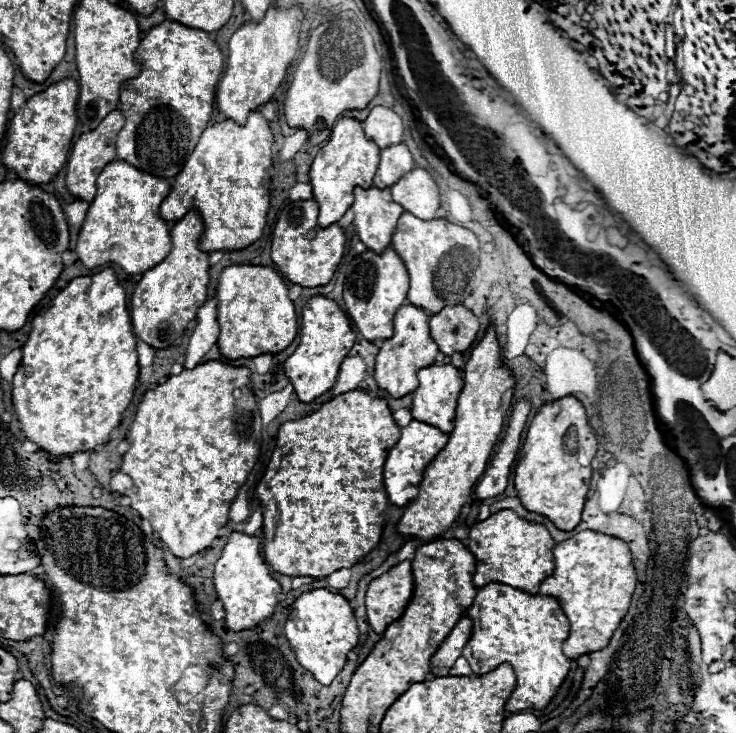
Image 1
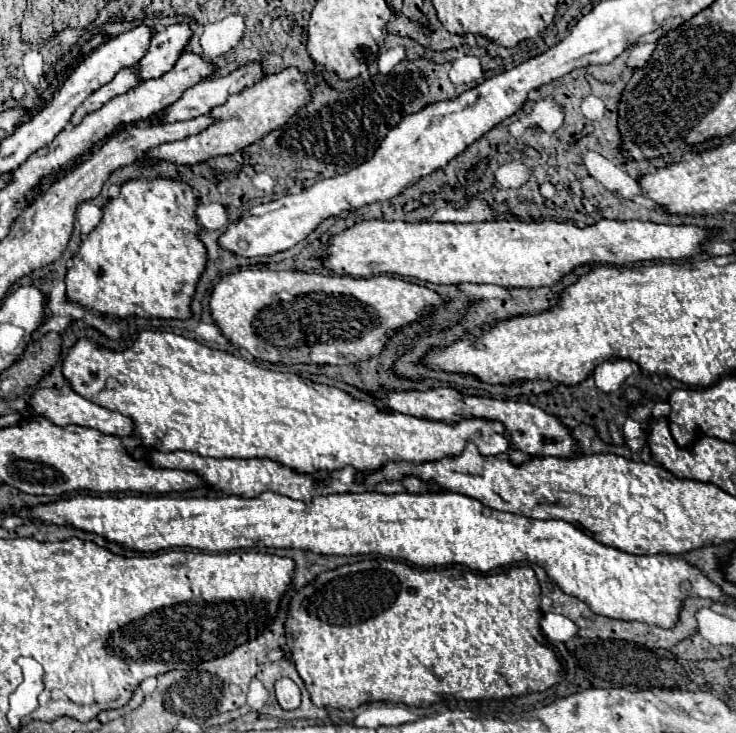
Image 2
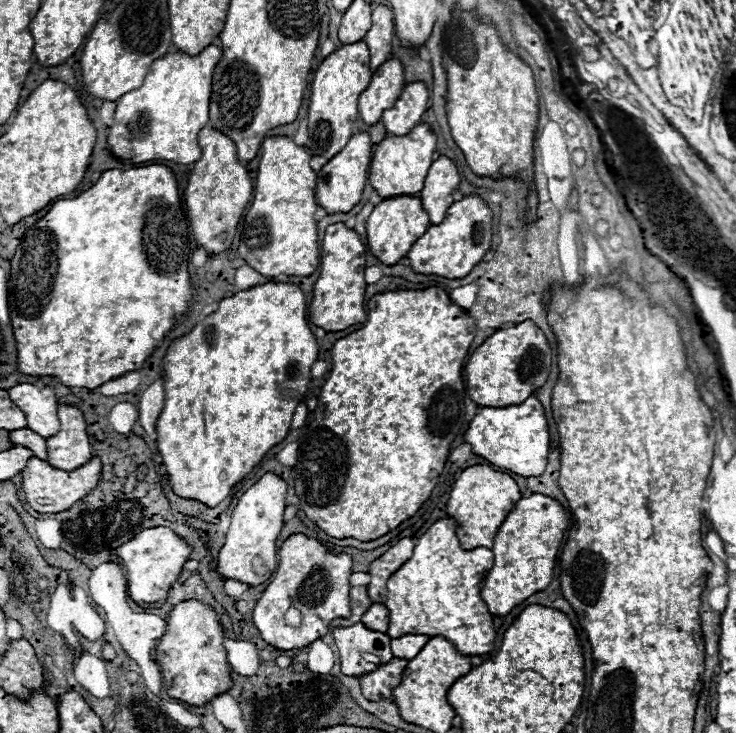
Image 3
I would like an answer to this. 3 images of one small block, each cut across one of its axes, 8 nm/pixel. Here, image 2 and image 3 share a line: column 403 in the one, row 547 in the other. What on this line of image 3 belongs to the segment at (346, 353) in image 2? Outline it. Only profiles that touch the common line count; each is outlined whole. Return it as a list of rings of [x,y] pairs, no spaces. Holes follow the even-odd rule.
[[[304,534],[288,536],[278,550],[276,572],[254,606],[254,626],[260,630],[262,638],[278,650],[294,650],[312,644],[312,640],[328,634],[328,626],[334,618],[350,616],[350,574],[352,558],[348,554],[332,554],[318,540]],[[292,606],[302,612],[302,624],[298,628],[290,628],[284,622],[284,614]]]

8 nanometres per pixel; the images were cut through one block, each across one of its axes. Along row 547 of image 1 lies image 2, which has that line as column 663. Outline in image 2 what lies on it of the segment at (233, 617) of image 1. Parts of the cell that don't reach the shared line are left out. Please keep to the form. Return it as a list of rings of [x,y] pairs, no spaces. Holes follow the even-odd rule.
[[[366,220],[332,236],[320,250],[322,266],[338,276],[368,278],[378,274],[410,276],[432,284],[498,284],[504,288],[538,288],[552,286],[558,278],[582,264],[614,264],[628,266],[646,260],[682,260],[700,252],[706,240],[706,230],[698,226],[666,226],[640,220],[600,220],[594,226],[578,228],[560,222],[520,222],[520,220],[492,220],[470,224],[438,224],[438,222],[384,222]]]

